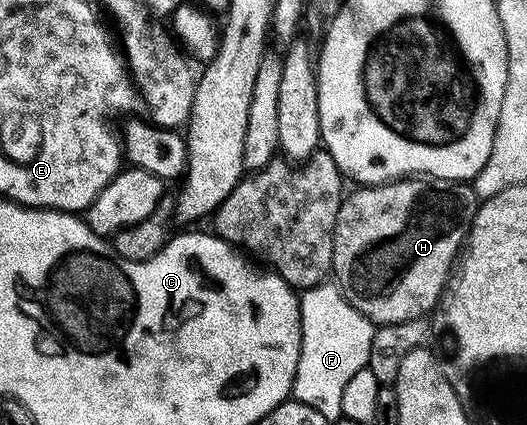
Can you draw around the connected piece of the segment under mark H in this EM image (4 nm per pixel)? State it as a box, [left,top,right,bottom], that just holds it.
[331,175,478,327]

